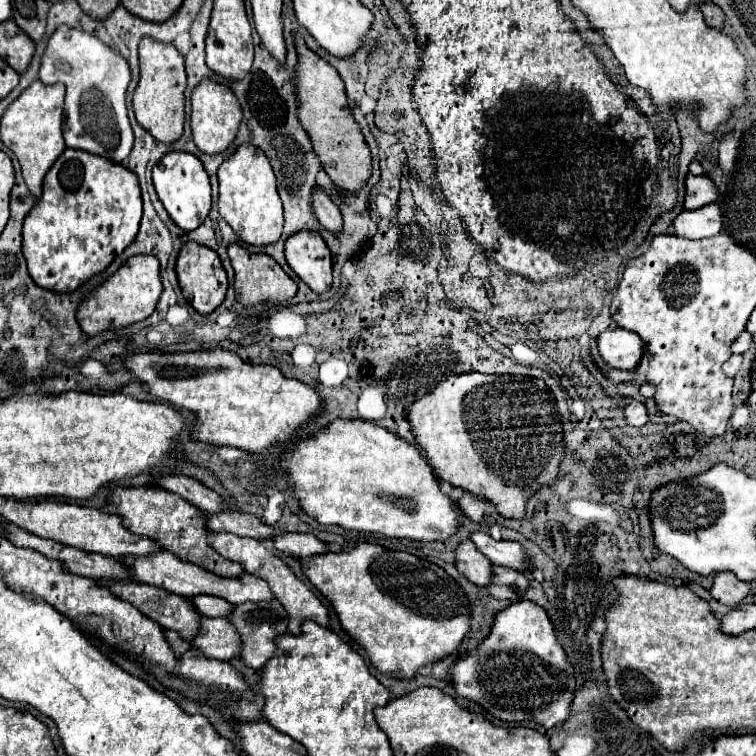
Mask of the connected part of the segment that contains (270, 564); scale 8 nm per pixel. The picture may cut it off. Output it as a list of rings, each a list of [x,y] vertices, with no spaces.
[[[212,532],[208,536],[208,544],[218,552],[222,554],[224,558],[232,560],[232,562],[238,562],[242,564],[242,568],[248,572],[248,574],[254,574],[254,576],[260,576],[262,580],[268,582],[274,598],[282,604],[282,608],[288,612],[288,632],[290,634],[300,634],[300,624],[304,620],[314,620],[318,622],[320,626],[328,626],[328,610],[326,606],[316,598],[316,594],[302,582],[294,576],[294,572],[280,560],[276,558],[266,546],[264,542],[256,540],[256,538],[244,538],[244,536],[232,536],[230,532]]]

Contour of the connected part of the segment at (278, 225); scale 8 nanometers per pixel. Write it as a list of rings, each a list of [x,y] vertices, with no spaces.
[[[242,144],[232,156],[228,156],[218,168],[220,196],[218,208],[222,218],[234,228],[234,232],[252,246],[274,244],[282,236],[282,200],[276,190],[276,176],[270,160],[254,144]]]

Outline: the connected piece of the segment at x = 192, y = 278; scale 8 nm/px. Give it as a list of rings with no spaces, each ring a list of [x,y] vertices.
[[[188,240],[178,254],[176,274],[178,274],[178,282],[180,282],[184,298],[192,304],[192,308],[196,308],[196,312],[210,314],[224,302],[224,296],[228,290],[226,272],[224,272],[224,266],[222,266],[218,254],[214,250],[210,250],[208,246]]]

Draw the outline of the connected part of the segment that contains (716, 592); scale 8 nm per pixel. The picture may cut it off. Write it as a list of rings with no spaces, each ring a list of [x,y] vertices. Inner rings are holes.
[[[720,572],[714,576],[714,582],[710,586],[710,594],[712,598],[716,598],[718,602],[736,608],[744,602],[744,596],[750,592],[750,586],[744,584],[742,580],[736,580],[736,576],[732,576],[732,572]]]

